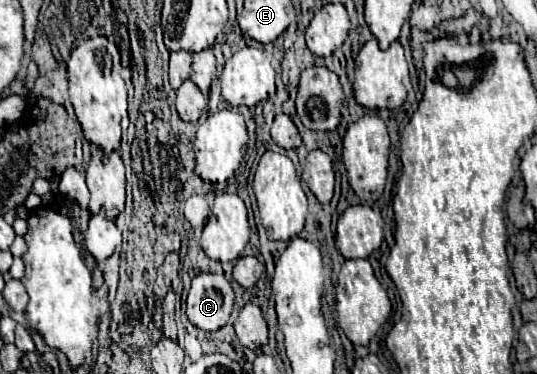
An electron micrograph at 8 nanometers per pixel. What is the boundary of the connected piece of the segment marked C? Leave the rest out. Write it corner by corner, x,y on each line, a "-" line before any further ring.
199,274
187,296
187,318
201,330
219,330
233,308
233,288
223,274

